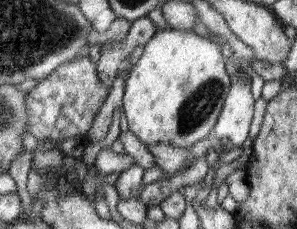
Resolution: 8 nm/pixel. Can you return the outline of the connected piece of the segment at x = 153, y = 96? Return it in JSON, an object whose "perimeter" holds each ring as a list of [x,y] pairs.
{"perimeter":[[[157,31],[125,79],[123,115],[127,129],[145,145],[171,145],[189,149],[197,141],[209,139],[213,125],[223,109],[223,99],[231,87],[225,71],[223,51],[209,39],[193,31]]]}

